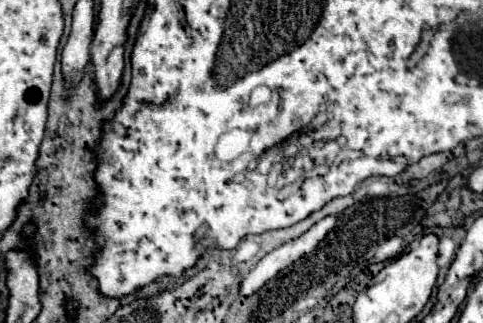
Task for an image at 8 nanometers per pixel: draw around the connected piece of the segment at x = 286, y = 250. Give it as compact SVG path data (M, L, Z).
M325 217L321 219L317 225L313 225L307 233L303 233L301 237L273 249L271 253L267 253L257 267L241 281L239 285L239 293L243 297L249 297L253 293L257 293L269 279L273 279L279 271L283 271L285 267L293 265L297 259L301 259L303 255L311 253L319 241L323 241L327 237L327 233L335 227L335 217Z

